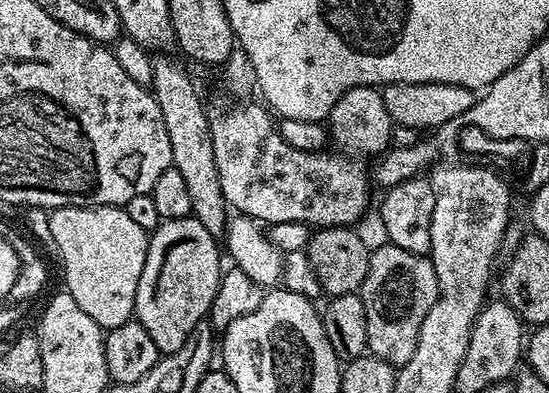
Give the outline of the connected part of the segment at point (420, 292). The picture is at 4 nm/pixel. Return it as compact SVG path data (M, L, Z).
M390 243L381 247L371 254L361 296L365 303L370 356L385 359L385 363L396 367L409 363L425 315L429 315L433 303L439 298L439 284L430 256L401 251L401 247Z

